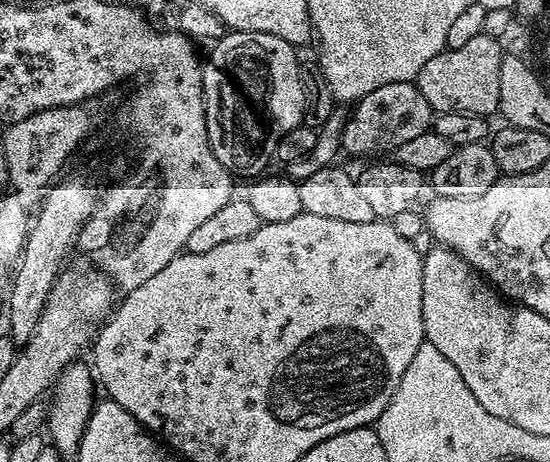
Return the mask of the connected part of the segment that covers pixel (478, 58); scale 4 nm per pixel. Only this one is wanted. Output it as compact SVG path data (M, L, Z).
M482 32L477 37L467 40L457 50L445 48L443 53L434 55L422 71L418 71L415 84L422 93L423 98L429 103L433 114L440 113L469 113L470 116L487 118L490 113L495 114L500 108L500 76L502 75L502 59L506 56L506 49L500 46L501 42L495 37L490 37Z

